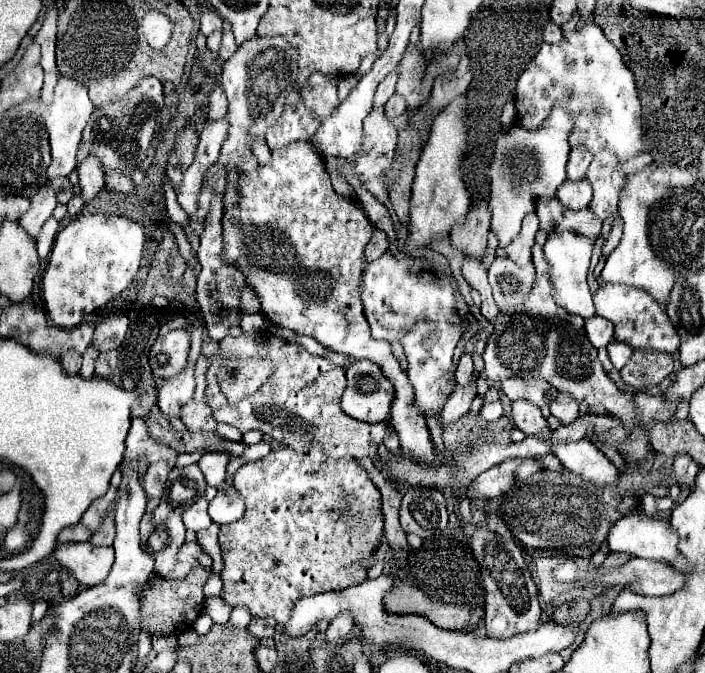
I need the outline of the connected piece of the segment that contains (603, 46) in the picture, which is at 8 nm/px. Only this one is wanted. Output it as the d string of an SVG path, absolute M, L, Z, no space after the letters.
M594 21L578 23L574 31L564 33L564 39L558 45L542 43L516 85L518 123L528 131L540 127L544 117L550 115L554 103L564 99L568 87L572 91L568 109L574 117L574 129L568 143L570 147L586 147L594 153L594 161L586 173L586 179L594 189L590 209L604 221L606 237L610 223L618 215L618 195L626 181L626 175L618 171L618 165L642 151L642 123L634 75L624 65L618 49L604 37Z

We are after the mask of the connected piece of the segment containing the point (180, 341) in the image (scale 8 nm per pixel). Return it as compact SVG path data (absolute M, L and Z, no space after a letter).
M184 329L170 331L154 341L150 349L150 367L156 379L168 379L178 375L186 367L190 349L190 337Z

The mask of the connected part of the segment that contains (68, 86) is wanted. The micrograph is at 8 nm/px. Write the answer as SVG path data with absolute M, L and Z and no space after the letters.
M60 77L52 103L42 111L42 121L48 131L50 147L52 147L52 163L48 167L48 177L68 177L76 169L76 151L82 137L82 131L94 111L94 105L88 97L88 89L74 79Z

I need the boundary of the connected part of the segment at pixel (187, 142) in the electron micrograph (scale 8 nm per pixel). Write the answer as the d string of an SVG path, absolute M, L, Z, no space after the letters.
M184 129L184 131L178 135L176 143L174 143L174 149L170 151L168 165L166 165L166 175L170 177L170 181L172 181L172 185L174 185L176 191L178 191L178 187L180 187L180 181L182 181L184 171L192 165L196 143L198 143L196 131Z

